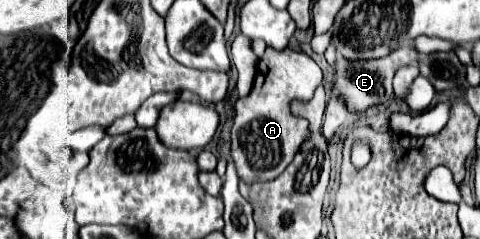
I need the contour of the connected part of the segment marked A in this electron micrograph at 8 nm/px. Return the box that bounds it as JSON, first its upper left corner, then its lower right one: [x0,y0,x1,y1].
[231,48,321,184]

